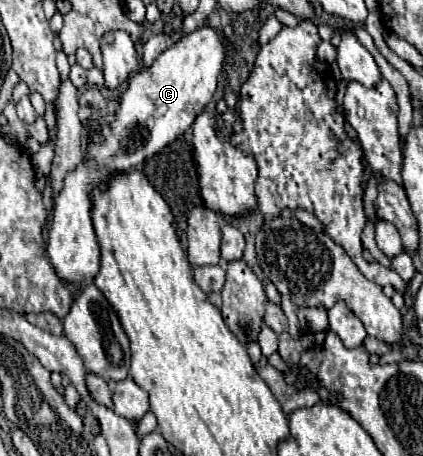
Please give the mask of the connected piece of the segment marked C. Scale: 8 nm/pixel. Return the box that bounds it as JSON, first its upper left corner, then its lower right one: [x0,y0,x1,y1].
[47,26,223,284]

